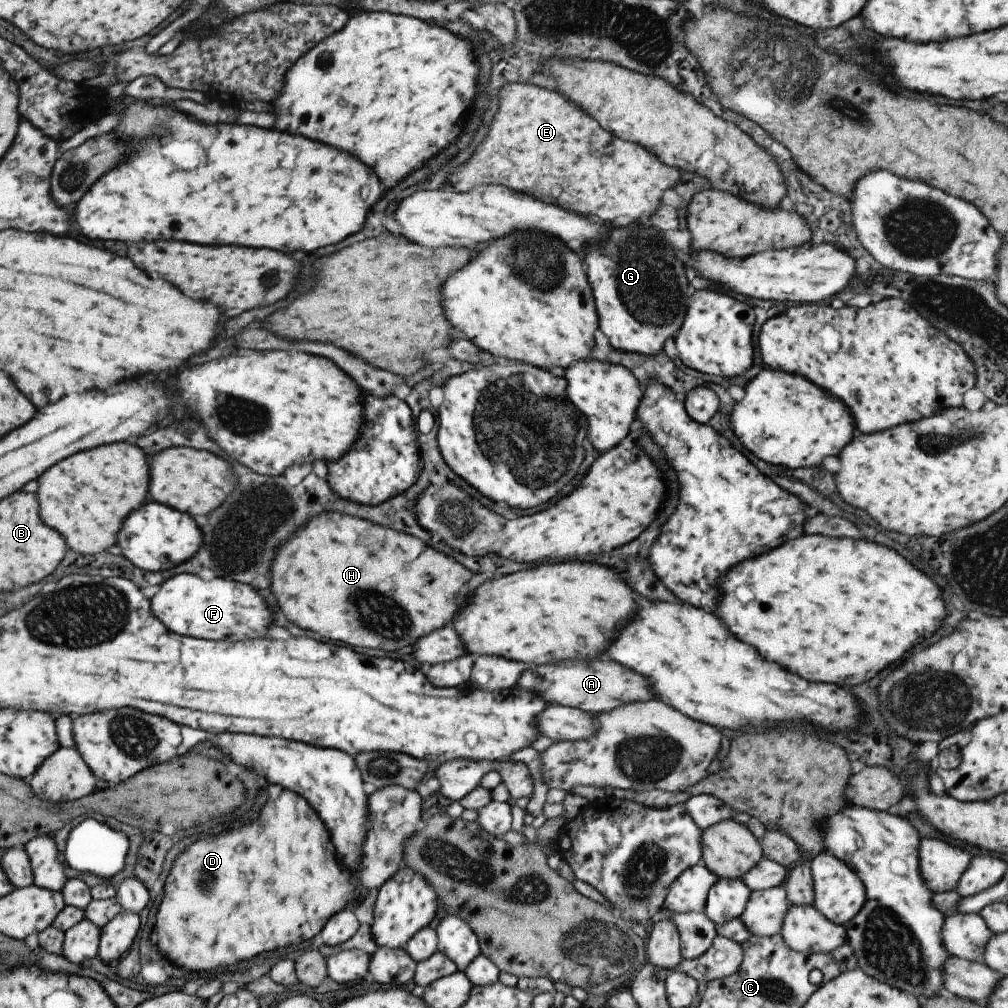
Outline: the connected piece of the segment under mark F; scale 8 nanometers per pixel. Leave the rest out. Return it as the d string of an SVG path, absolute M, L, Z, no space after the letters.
M176 574L159 586L157 593L149 599L151 614L171 632L195 638L213 638L213 640L245 640L265 636L265 628L271 624L271 614L257 592L247 584L229 581L220 577L204 581L194 574Z

